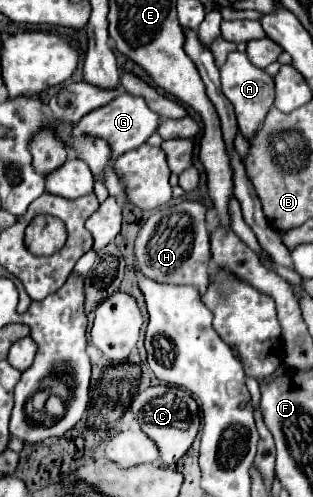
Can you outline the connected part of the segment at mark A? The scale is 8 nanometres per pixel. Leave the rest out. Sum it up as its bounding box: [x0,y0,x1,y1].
[220,52,274,140]

